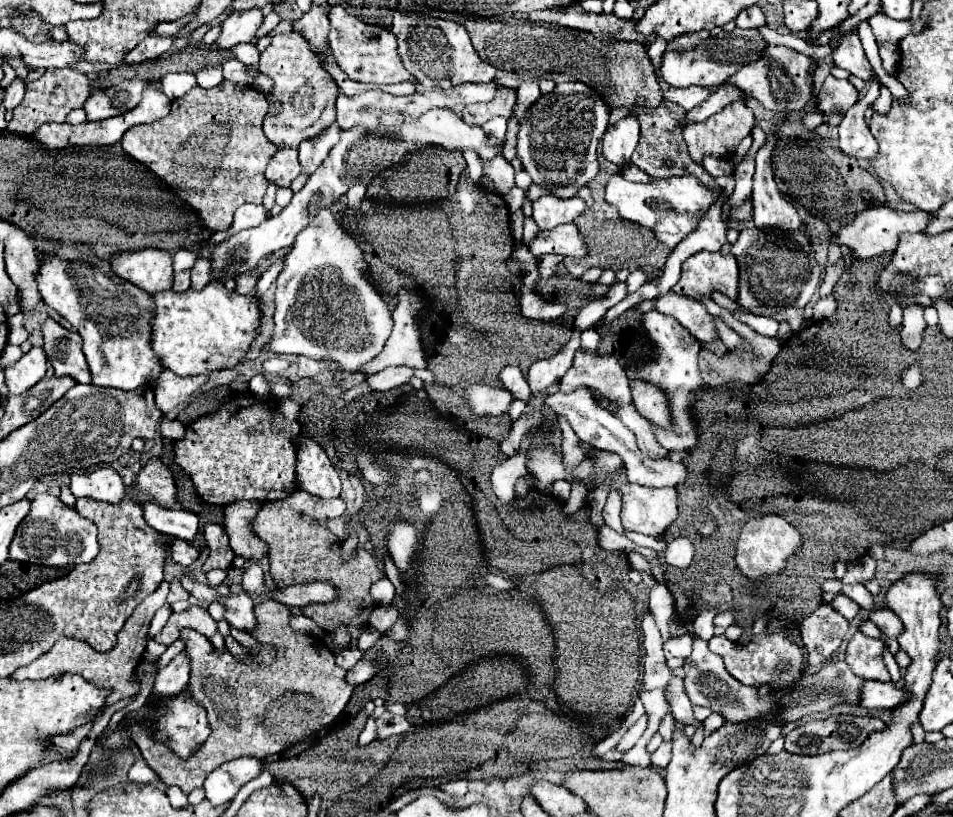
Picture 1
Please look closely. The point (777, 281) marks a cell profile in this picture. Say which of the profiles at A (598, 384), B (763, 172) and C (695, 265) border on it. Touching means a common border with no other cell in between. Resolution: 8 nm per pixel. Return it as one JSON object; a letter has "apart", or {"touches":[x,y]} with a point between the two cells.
{"A":"apart","B":{"touches":[778,229]},"C":{"touches":[739,273]}}

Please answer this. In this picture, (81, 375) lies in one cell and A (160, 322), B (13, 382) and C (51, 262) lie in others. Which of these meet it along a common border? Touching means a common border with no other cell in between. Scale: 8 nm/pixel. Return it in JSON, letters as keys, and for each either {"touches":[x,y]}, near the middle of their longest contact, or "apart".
{"A":"apart","B":{"touches":[45,353]},"C":{"touches":[84,355]}}

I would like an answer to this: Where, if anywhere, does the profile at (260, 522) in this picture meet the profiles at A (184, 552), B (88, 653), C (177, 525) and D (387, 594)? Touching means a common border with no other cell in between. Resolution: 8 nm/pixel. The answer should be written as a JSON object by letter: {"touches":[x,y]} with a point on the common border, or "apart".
{"A":"apart","B":"apart","C":"apart","D":{"touches":[371,587]}}

